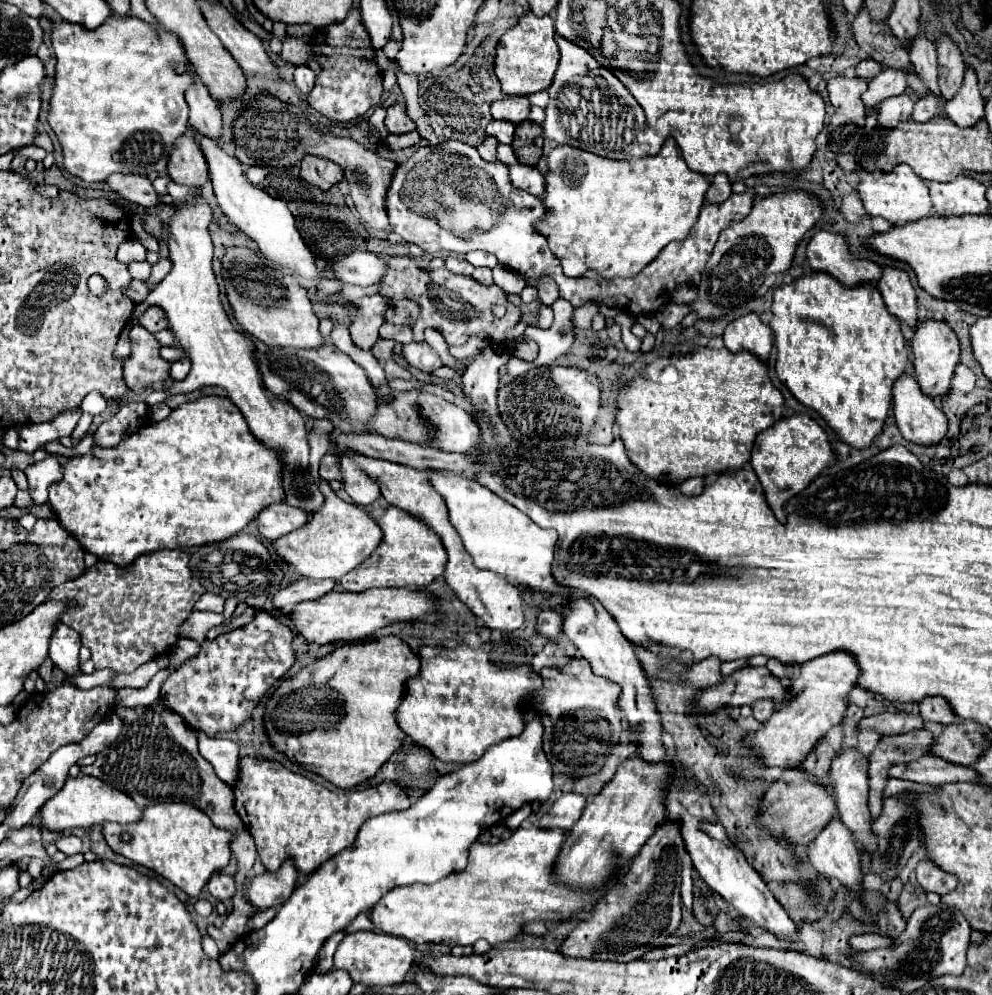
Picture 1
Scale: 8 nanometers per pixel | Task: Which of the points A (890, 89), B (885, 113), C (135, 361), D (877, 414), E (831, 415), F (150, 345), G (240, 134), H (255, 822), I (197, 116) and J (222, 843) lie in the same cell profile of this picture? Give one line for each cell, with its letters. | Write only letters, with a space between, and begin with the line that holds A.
A
B
C F
D E
G
H
I
J

